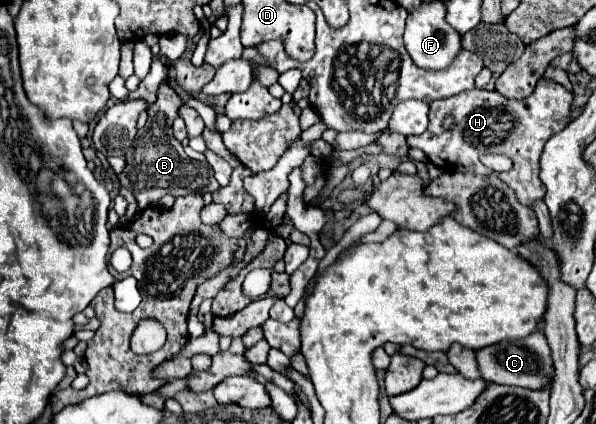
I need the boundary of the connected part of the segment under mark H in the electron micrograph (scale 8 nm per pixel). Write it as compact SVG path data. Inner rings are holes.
M540 79L534 93L522 101L504 99L498 91L488 89L470 89L450 99L430 103L430 125L418 137L408 137L410 147L418 147L426 157L448 173L474 173L490 175L492 171L480 163L480 157L486 153L502 153L514 161L514 169L508 173L498 173L514 191L520 203L532 205L538 199L544 199L546 187L540 181L540 155L546 141L562 131L570 123L570 105L572 93L556 81ZM446 115L456 119L452 131L442 129Z

